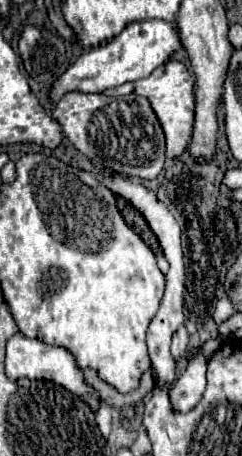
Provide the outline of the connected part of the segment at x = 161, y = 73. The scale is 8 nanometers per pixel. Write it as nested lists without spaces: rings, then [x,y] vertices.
[[[167,61],[157,67],[149,77],[135,81],[135,95],[145,95],[163,127],[167,139],[167,157],[179,157],[191,139],[193,119],[195,119],[195,95],[193,95],[193,77],[187,67],[179,61]]]

